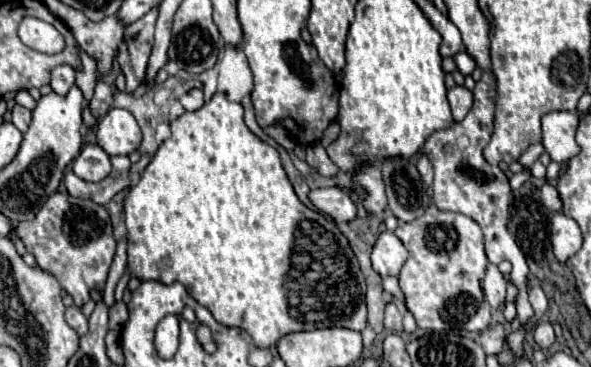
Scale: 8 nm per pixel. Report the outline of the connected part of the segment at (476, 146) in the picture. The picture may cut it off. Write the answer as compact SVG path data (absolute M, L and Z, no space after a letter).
M482 80L476 82L474 90L474 106L466 114L462 122L456 122L448 130L438 130L434 132L422 152L428 156L428 160L434 166L434 204L442 210L450 212L460 212L474 222L480 224L482 234L484 234L484 248L486 256L492 264L500 264L502 260L508 260L512 264L512 282L520 290L516 298L516 308L518 308L518 318L524 324L534 312L532 306L528 304L528 264L518 248L515 236L509 232L506 222L508 222L508 204L510 204L510 184L506 174L494 166L488 164L482 150L490 142L492 128L494 128L494 88Z

